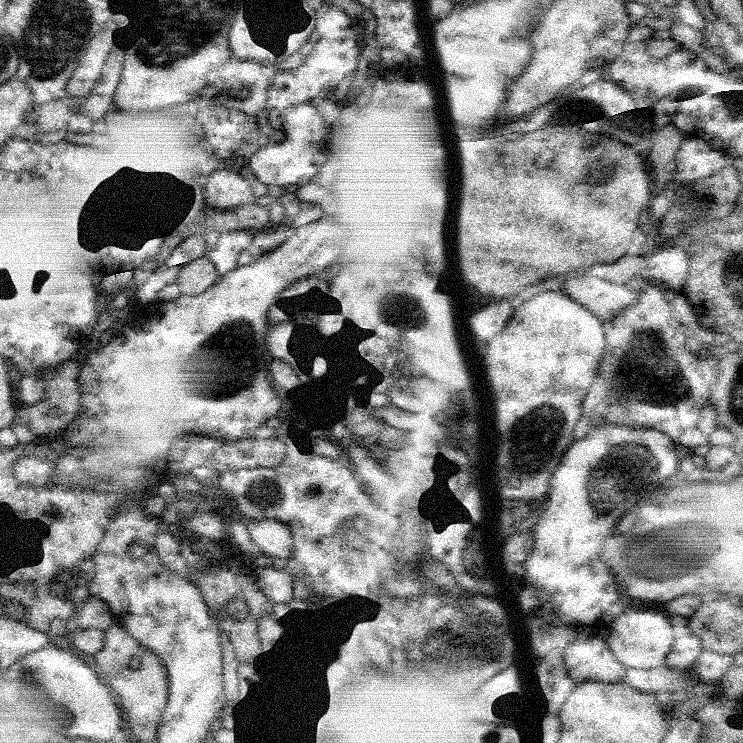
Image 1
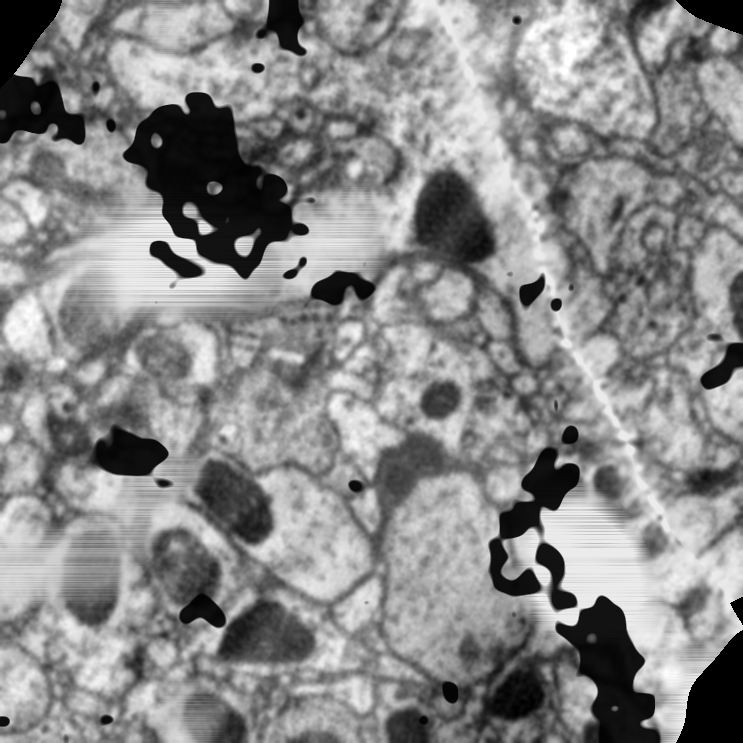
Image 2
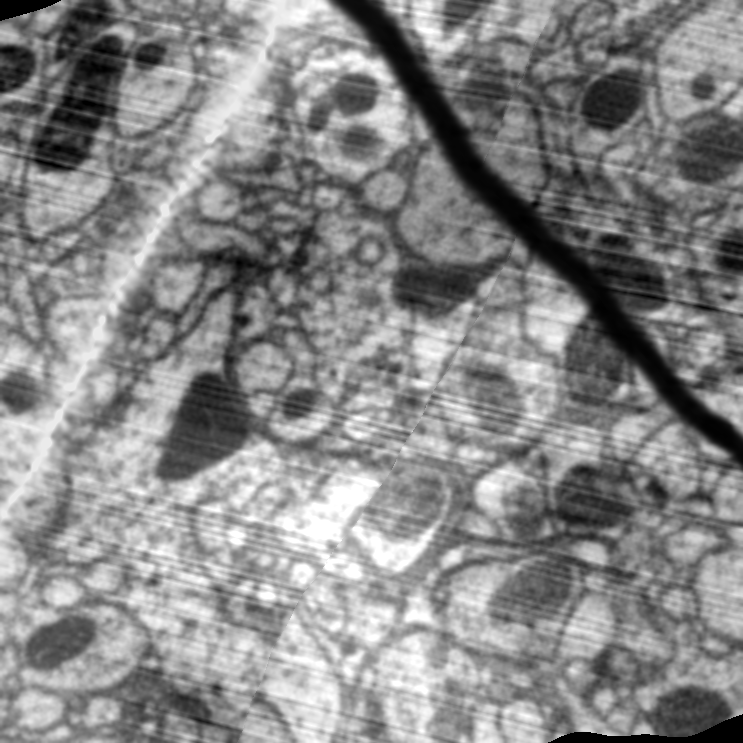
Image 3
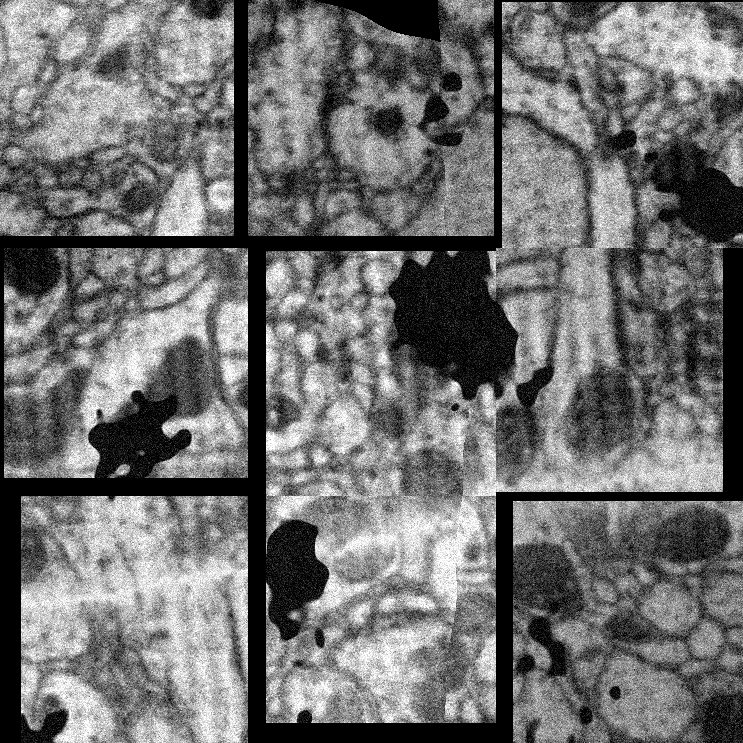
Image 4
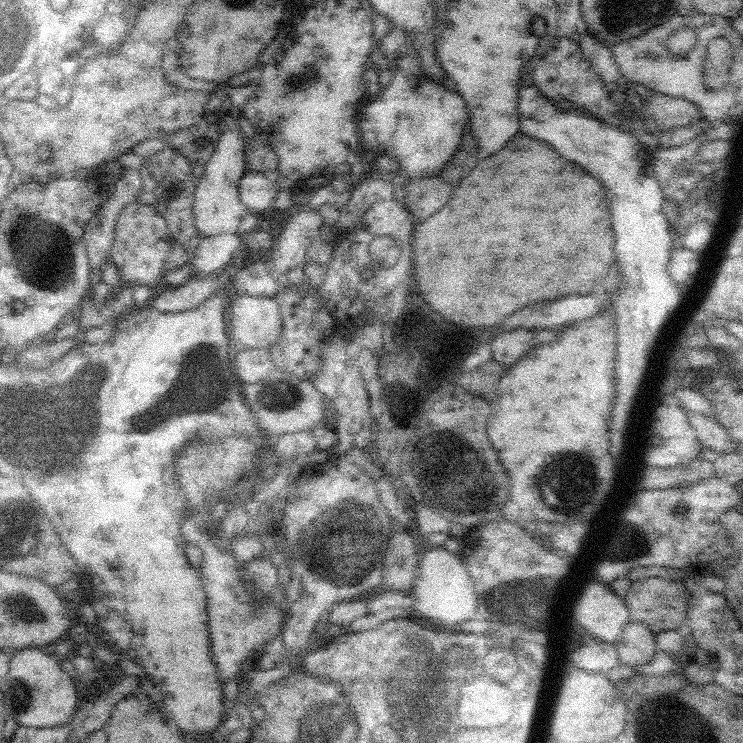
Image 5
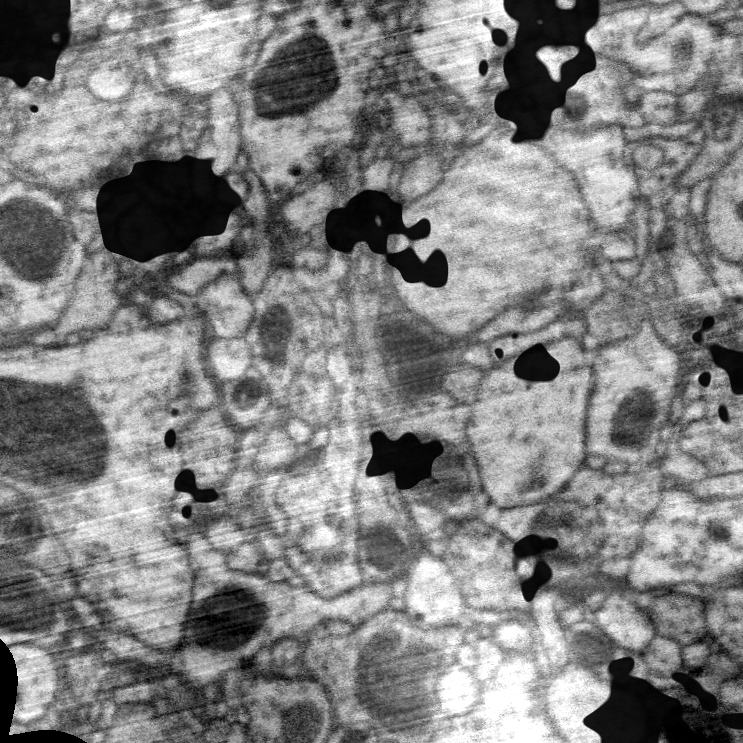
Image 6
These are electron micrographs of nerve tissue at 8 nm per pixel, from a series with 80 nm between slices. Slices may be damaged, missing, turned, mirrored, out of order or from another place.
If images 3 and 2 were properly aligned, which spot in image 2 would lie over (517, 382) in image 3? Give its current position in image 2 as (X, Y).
(260, 427)

